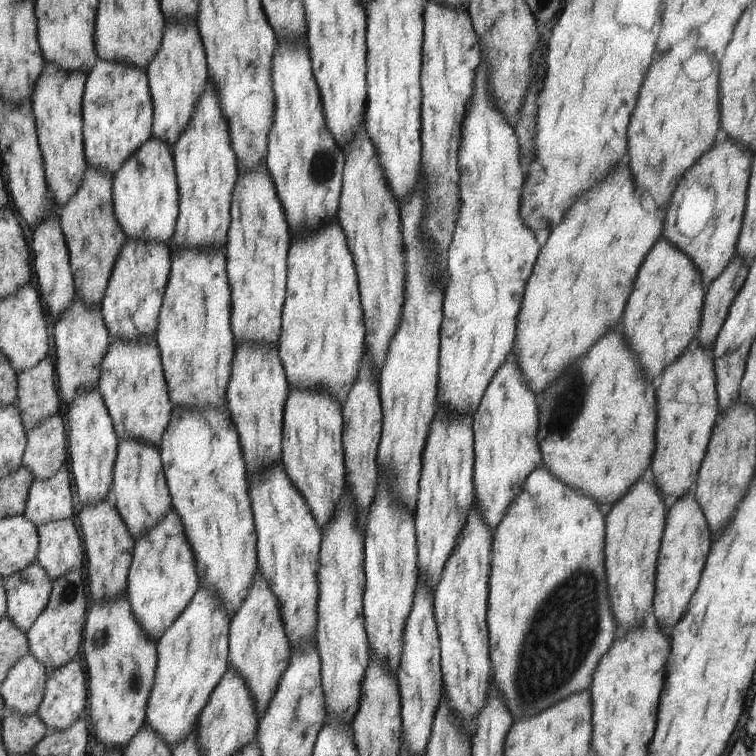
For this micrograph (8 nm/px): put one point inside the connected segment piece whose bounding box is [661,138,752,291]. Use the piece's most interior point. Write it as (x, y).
(725, 168)

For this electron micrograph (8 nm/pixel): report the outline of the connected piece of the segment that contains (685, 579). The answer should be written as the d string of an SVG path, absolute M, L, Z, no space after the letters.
M692 490L679 497L669 507L655 564L655 596L652 608L656 623L667 636L670 628L683 616L691 595L696 591L709 550L710 533Z

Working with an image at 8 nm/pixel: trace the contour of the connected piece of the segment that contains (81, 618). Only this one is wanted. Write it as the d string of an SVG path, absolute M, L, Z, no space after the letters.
M81 569L70 572L53 583L52 596L45 612L28 632L31 653L50 672L67 666L79 656L87 620L87 594Z

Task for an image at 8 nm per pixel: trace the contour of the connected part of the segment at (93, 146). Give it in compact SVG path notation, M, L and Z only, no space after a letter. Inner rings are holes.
M98 60L88 74L84 94L84 143L89 167L102 169L113 175L126 164L149 139L153 136L154 104L148 71L133 67L128 63Z

